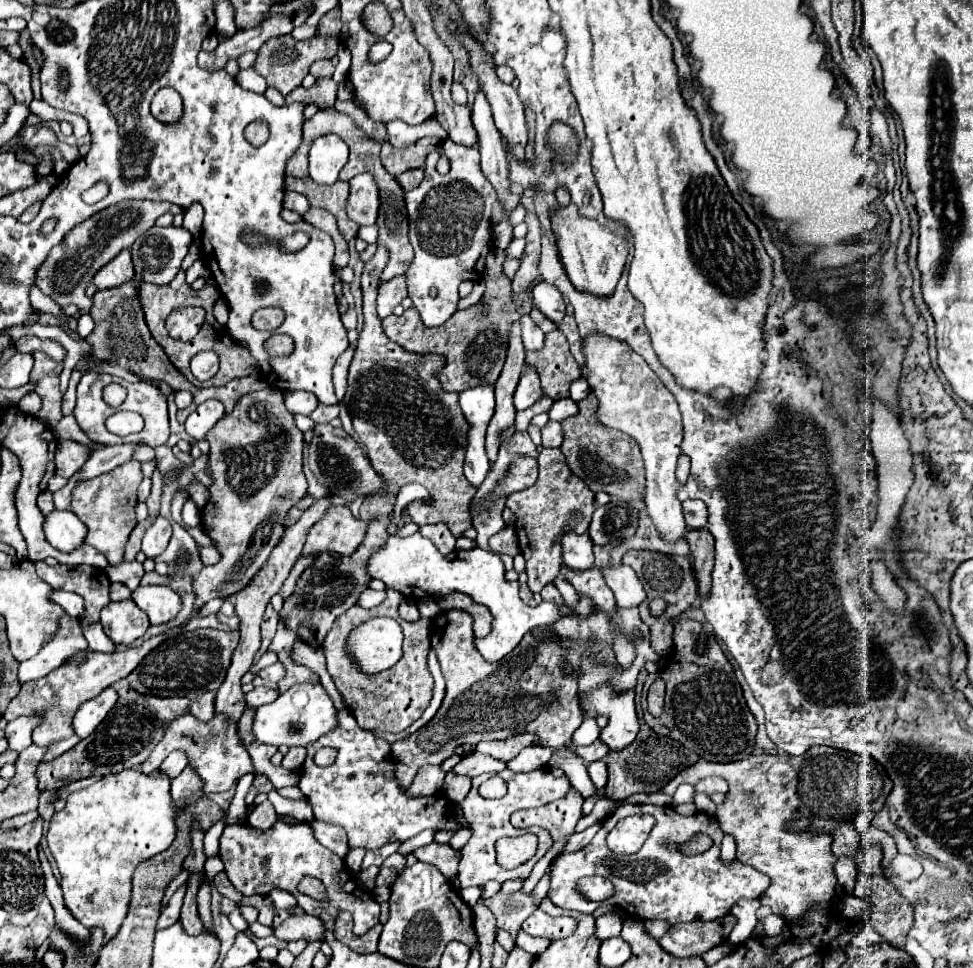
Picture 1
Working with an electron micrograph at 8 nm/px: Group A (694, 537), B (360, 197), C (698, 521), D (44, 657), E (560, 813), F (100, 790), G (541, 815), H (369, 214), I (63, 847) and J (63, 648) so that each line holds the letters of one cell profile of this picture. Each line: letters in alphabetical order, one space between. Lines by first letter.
A
B H
C
D J
E G
F I

